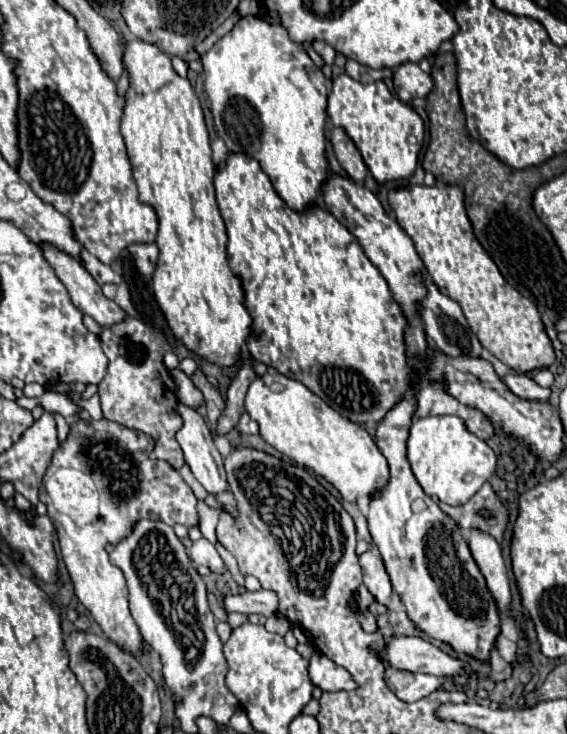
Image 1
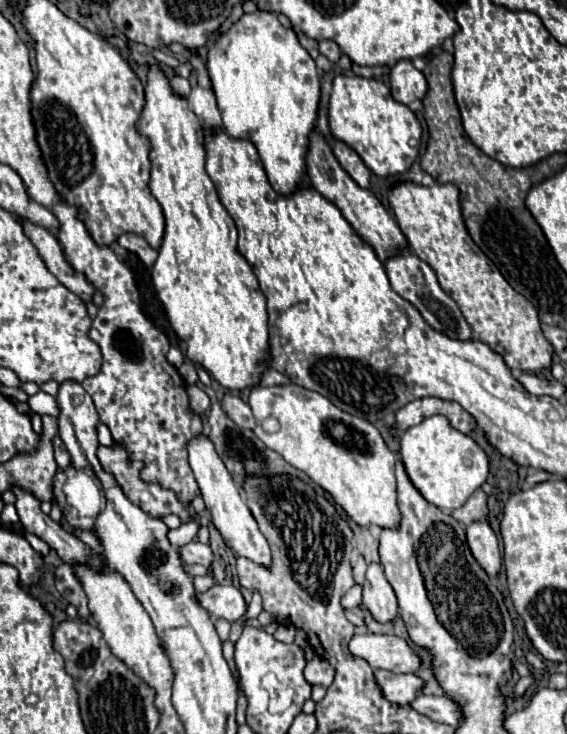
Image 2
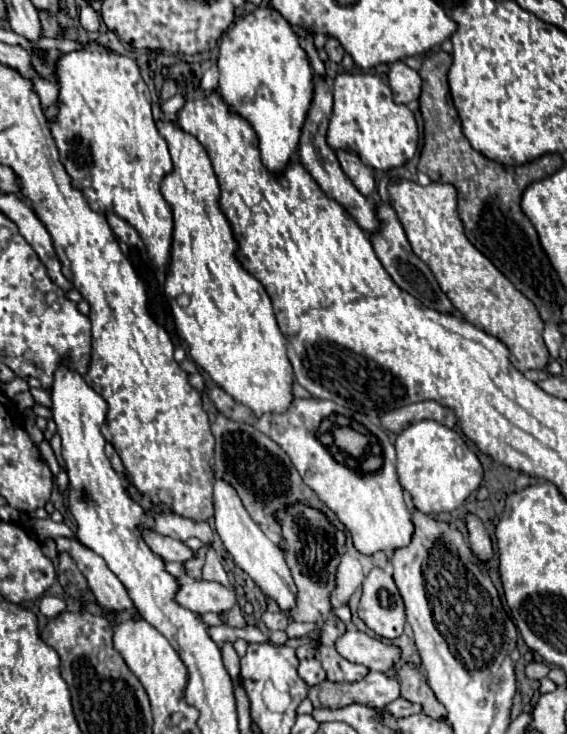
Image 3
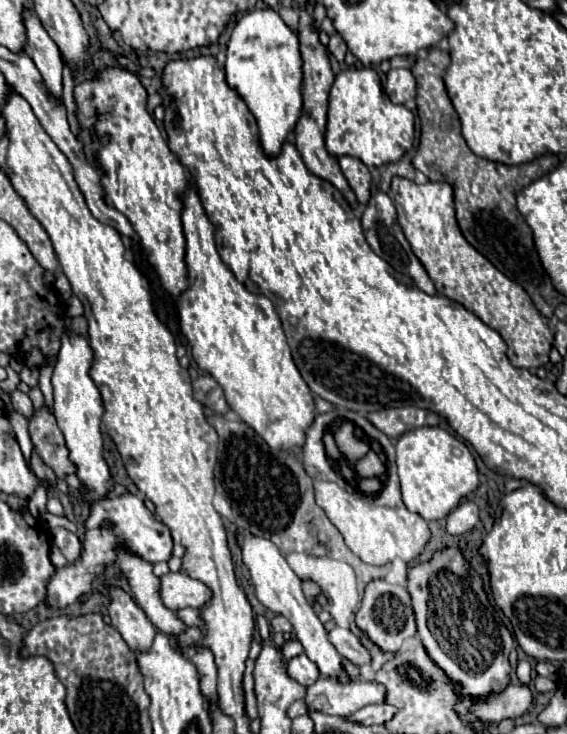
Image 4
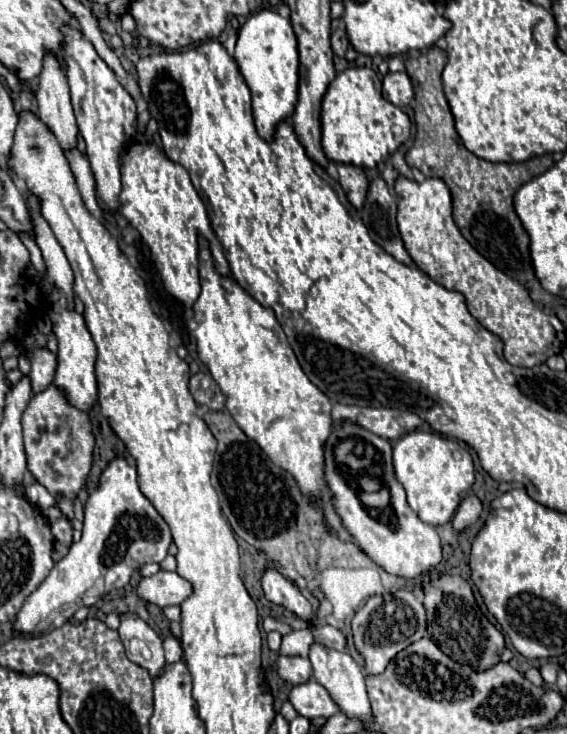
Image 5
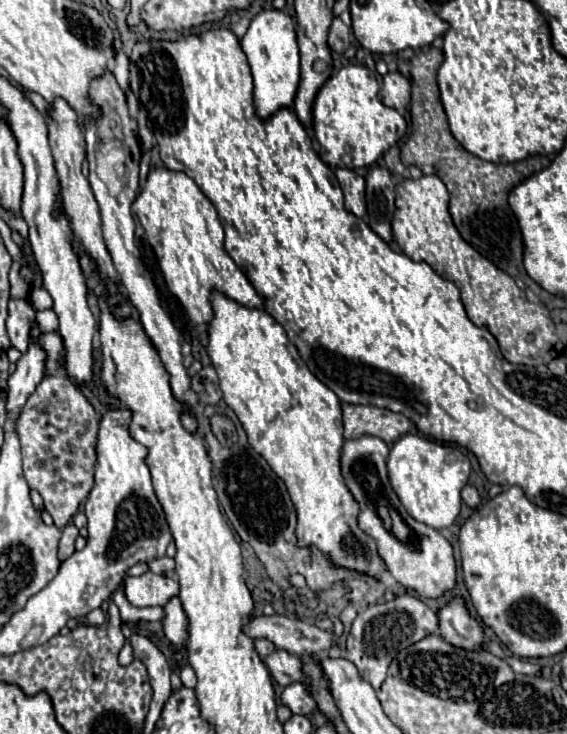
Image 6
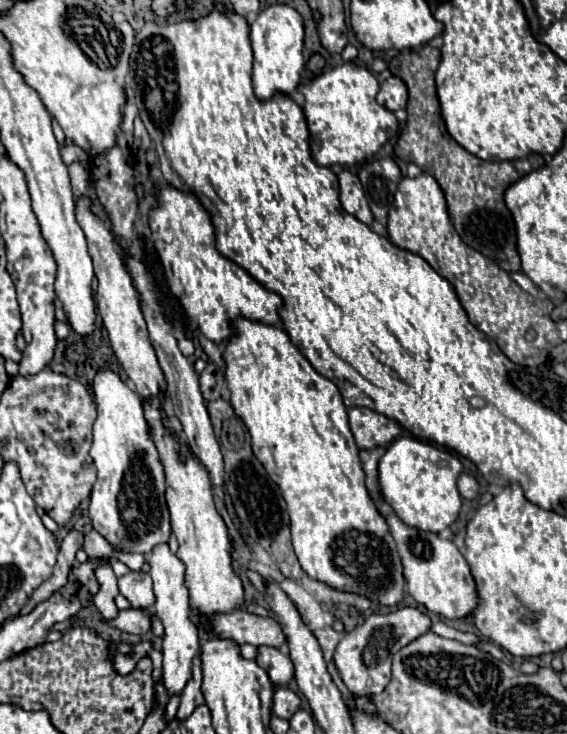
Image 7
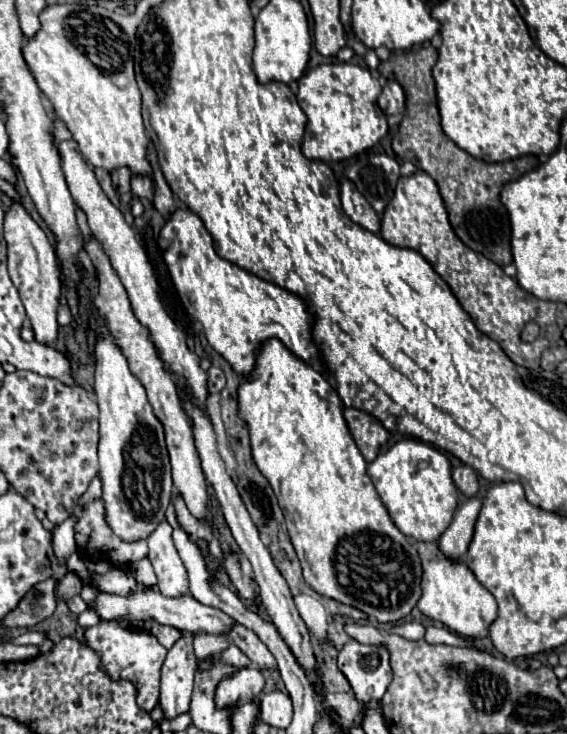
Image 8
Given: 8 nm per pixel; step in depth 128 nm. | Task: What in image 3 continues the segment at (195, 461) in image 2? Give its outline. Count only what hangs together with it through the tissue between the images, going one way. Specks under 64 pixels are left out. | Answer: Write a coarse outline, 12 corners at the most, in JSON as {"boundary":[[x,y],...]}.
{"boundary":[[214,478],[214,528],[234,562],[292,608],[296,584],[280,548],[238,492]]}

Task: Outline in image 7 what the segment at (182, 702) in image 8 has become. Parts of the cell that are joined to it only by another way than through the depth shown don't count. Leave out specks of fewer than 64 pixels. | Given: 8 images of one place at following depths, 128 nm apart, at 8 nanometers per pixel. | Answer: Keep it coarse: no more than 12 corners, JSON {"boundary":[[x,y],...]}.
{"boundary":[[158,544],[146,560],[164,626],[162,680],[180,694],[200,650],[184,564]]}

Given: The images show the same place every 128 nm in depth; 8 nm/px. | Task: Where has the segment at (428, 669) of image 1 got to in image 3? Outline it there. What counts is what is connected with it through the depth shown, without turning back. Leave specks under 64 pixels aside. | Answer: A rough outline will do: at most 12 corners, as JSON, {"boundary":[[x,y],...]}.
{"boundary":[[349,627],[336,650],[350,662],[388,672],[400,648]]}

